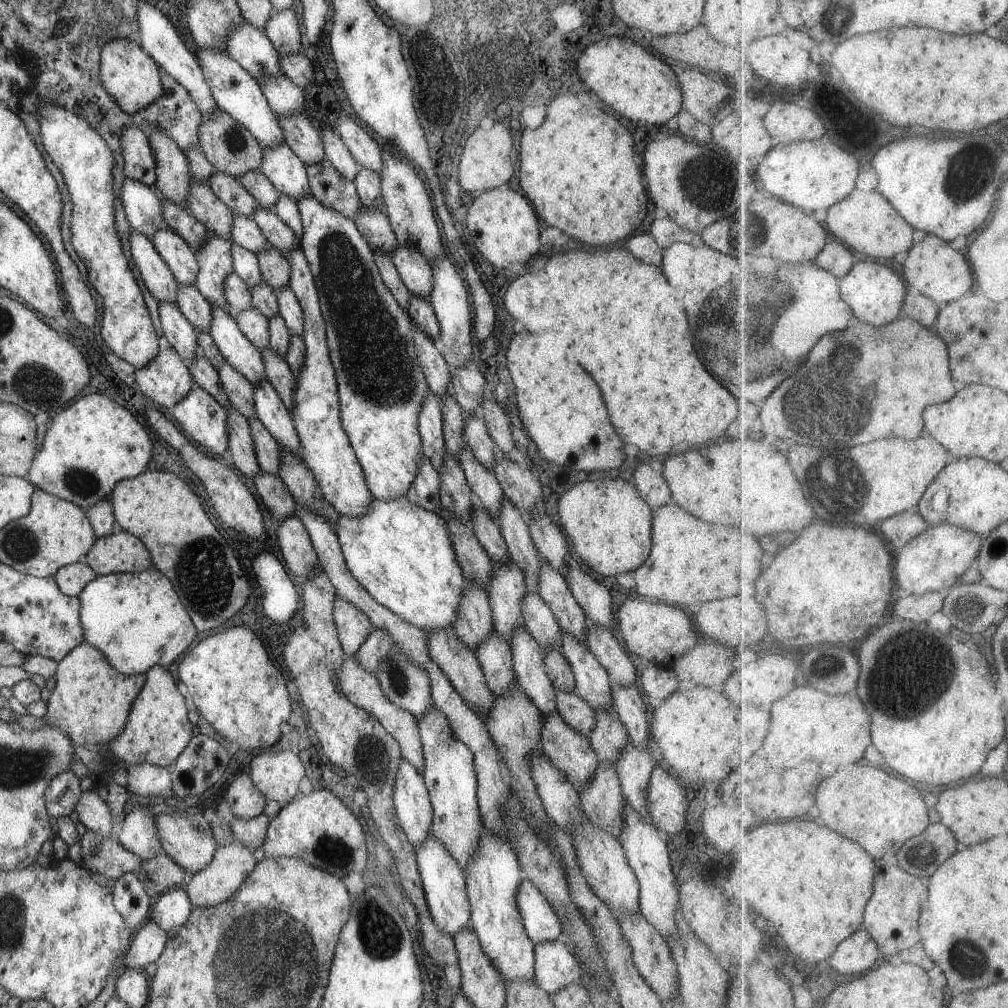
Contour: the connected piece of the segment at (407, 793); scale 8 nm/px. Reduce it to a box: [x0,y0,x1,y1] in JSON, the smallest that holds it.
[392,758,433,848]

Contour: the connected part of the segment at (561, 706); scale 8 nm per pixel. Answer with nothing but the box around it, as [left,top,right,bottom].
[555,691,597,737]

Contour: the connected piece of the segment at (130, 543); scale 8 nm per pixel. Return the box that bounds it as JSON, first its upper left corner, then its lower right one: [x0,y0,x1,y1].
[83,528,153,576]

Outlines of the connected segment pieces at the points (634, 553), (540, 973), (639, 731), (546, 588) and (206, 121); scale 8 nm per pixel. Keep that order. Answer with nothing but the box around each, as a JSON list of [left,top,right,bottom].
[[558,475,653,578],[534,943,583,995],[612,685,650,748],[537,560,588,642],[198,109,263,178]]

